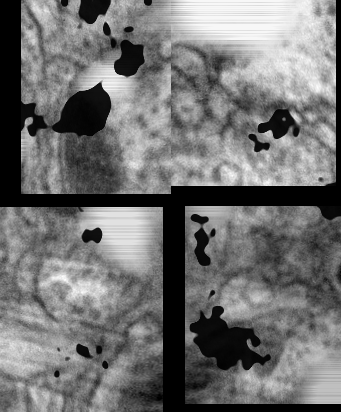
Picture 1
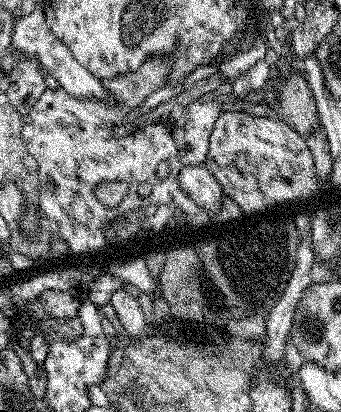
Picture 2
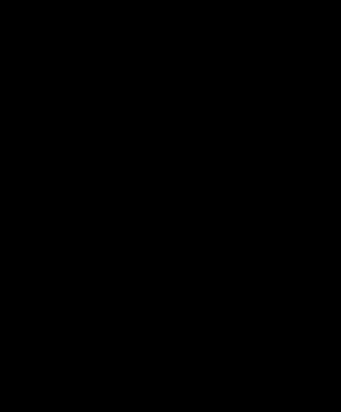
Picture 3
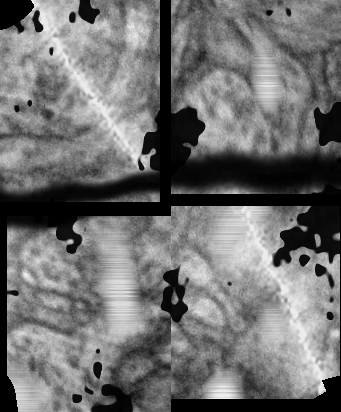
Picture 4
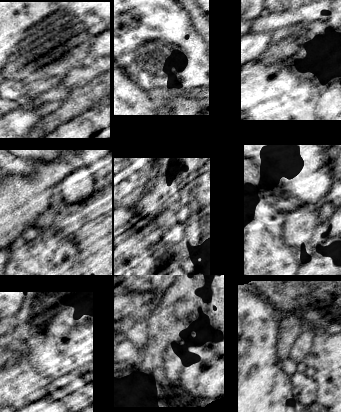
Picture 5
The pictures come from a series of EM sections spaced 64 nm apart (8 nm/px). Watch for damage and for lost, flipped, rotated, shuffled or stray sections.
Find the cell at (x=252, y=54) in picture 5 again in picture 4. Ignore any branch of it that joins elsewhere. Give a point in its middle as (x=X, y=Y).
(x=194, y=269)

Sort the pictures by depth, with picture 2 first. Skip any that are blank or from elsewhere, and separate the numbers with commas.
2, 4, 1, 5

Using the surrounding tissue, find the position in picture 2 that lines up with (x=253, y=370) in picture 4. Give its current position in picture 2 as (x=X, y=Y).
(x=150, y=386)

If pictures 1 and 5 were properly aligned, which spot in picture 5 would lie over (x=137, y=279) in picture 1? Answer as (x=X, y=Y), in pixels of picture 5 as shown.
(x=21, y=219)

